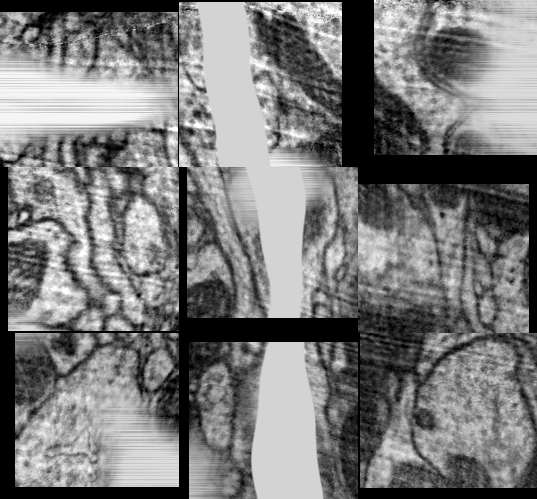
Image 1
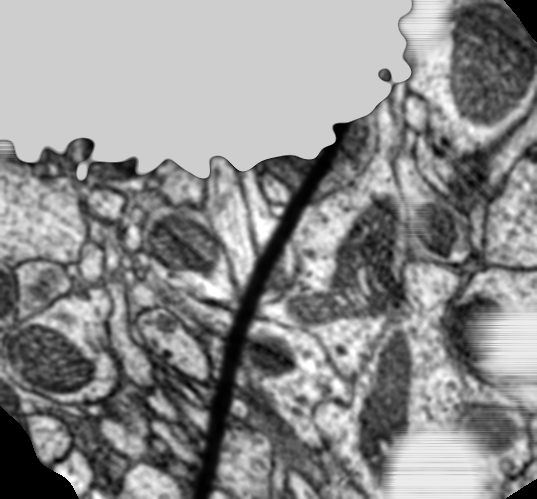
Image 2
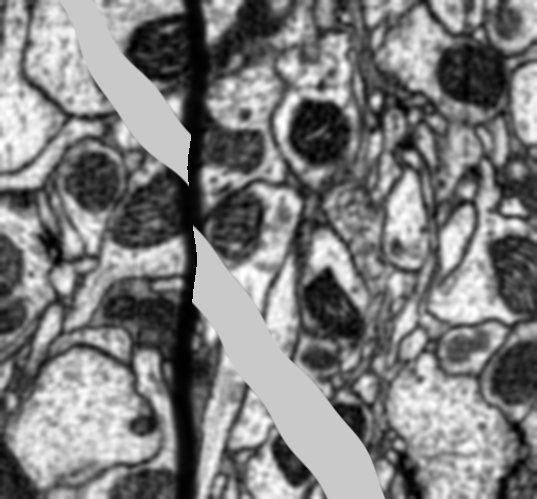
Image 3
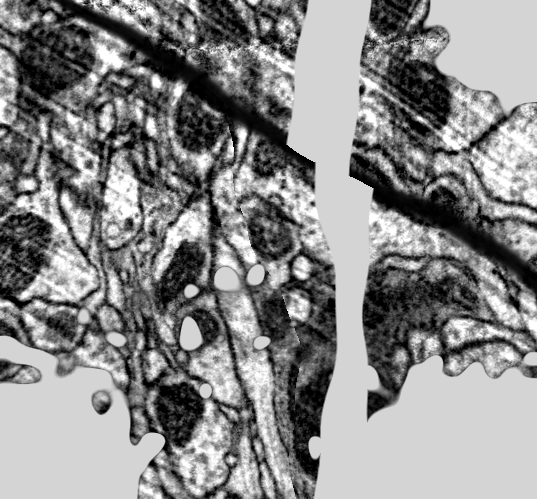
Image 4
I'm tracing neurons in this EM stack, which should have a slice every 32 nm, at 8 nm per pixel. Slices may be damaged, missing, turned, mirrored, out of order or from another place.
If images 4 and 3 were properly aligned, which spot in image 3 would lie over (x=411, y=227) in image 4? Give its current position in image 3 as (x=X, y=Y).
(x=165, y=248)

